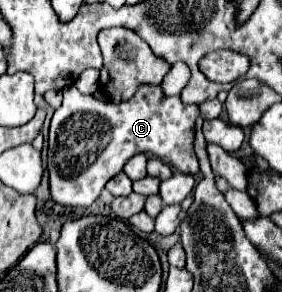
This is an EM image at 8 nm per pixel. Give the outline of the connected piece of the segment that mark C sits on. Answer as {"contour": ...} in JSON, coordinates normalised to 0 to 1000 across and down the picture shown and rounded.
{"contour":[[[266,291],[223,305],[223,360],[195,380],[181,408],[181,449],[174,449],[167,579],[181,599],[188,688],[238,709],[316,709],[351,675],[372,627],[436,586],[436,565],[450,558],[450,545],[493,524],[543,524],[557,538],[578,538],[578,551],[628,572],[642,592],[670,592],[670,599],[706,592],[699,538],[691,524],[677,524],[684,517],[677,469],[684,469],[699,394],[706,394],[699,360],[656,360],[642,332],[592,339],[571,298],[557,291],[507,291],[457,346],[436,346],[415,360],[344,346],[330,325],[294,325],[273,312]]]}

